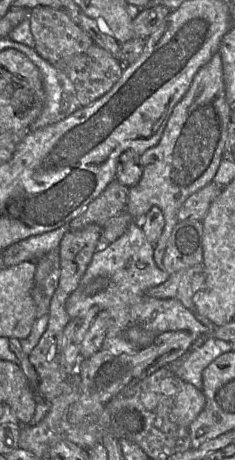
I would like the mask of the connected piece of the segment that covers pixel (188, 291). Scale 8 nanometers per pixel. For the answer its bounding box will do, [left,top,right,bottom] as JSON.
[146,263,213,328]

